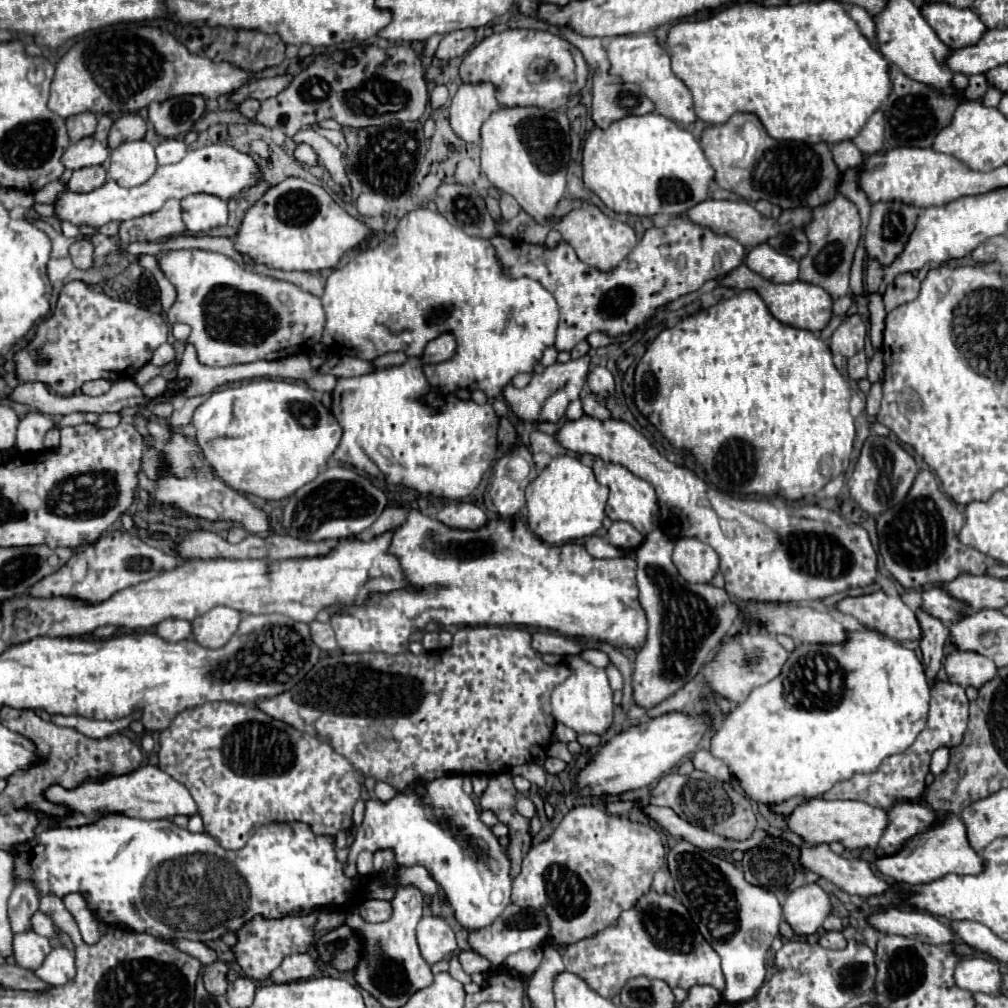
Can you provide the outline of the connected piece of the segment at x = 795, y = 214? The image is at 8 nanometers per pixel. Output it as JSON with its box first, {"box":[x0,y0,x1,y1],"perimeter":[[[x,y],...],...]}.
{"box":[686,200,812,246],"perimeter":[[[706,200],[700,202],[698,206],[690,208],[686,212],[686,216],[702,226],[712,228],[716,234],[724,234],[730,238],[736,238],[740,244],[744,246],[758,246],[762,242],[766,242],[770,236],[782,234],[782,232],[790,232],[794,228],[804,230],[804,226],[808,222],[812,222],[812,210],[808,208],[796,208],[796,210],[782,210],[782,214],[778,218],[766,218],[762,216],[752,204],[748,204],[746,200],[738,200],[738,202],[728,202],[728,200]]]}

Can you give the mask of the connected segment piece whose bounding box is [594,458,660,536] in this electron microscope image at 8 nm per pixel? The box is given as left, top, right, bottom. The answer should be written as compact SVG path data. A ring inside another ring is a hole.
M596 458L596 462L594 462L594 474L596 474L596 480L600 484L604 484L604 486L610 488L610 498L608 498L608 504L606 504L606 516L612 522L616 522L616 520L630 522L644 536L650 534L654 528L658 528L660 508L658 508L658 502L656 502L656 492L654 492L654 488L646 480L636 478L632 472L628 472L620 464L604 462L600 458Z

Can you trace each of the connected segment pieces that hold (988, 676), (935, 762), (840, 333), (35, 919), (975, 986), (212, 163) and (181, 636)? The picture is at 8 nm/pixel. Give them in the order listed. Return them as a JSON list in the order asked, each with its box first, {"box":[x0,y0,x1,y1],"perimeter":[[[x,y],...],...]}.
[{"box":[944,650,996,688],"perimeter":[[[954,650],[952,654],[948,654],[944,670],[948,674],[948,680],[960,684],[962,688],[968,686],[980,688],[996,676],[996,664],[990,658],[978,652],[964,652],[964,650]]]},{"box":[930,748,950,776],"perimeter":[[[938,748],[938,750],[932,754],[930,770],[932,770],[934,776],[938,776],[938,774],[942,774],[942,772],[946,770],[946,766],[948,766],[948,754],[950,754],[948,748]]]},{"box":[830,314,866,358],"perimeter":[[[858,314],[846,316],[846,320],[834,330],[830,338],[830,350],[836,354],[842,354],[846,358],[854,356],[864,348],[864,338],[866,338],[866,326],[862,324]]]},{"box":[30,910,58,938],"perimeter":[[[40,910],[30,918],[30,924],[32,924],[32,930],[34,930],[36,934],[40,934],[40,936],[56,938],[56,934],[58,934],[58,928],[56,928],[54,920],[52,920],[48,914],[40,912]]]},{"box":[954,956,1002,994],"perimeter":[[[966,956],[956,964],[954,970],[956,986],[970,992],[984,994],[1000,994],[1002,978],[998,970],[998,962],[982,958],[982,956]]]},{"box":[54,144,258,228],"perimeter":[[[212,144],[198,150],[191,150],[186,145],[186,156],[180,162],[158,166],[158,170],[140,186],[122,188],[116,182],[108,180],[104,186],[88,194],[76,194],[70,190],[60,192],[60,196],[54,202],[54,214],[58,220],[68,220],[74,226],[100,228],[112,220],[124,222],[144,214],[152,214],[160,210],[168,198],[182,200],[188,194],[204,192],[204,194],[214,194],[222,200],[228,200],[232,196],[238,196],[246,186],[256,184],[256,176],[258,176],[256,162],[248,154],[242,154],[228,144]]]},{"box":[156,620,192,642],"perimeter":[[[164,620],[156,626],[156,634],[168,642],[180,642],[192,636],[192,626],[186,620]]]}]

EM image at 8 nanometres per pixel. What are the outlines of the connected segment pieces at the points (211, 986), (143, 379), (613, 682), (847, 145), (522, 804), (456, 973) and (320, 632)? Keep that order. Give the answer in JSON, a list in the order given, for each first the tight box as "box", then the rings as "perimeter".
[{"box":[204,960,228,996],"perimeter":[[[220,960],[206,966],[204,968],[204,988],[214,996],[226,994],[226,988],[228,988],[226,974],[228,974],[228,966],[224,962],[220,962]]]},{"box":[134,364,160,386],"perimeter":[[[148,364],[148,366],[142,366],[142,368],[138,370],[138,374],[134,376],[134,382],[136,382],[138,386],[144,386],[150,378],[154,378],[154,376],[158,376],[158,374],[160,374],[160,368],[154,366],[154,364]]]},{"box":[606,662,622,690],"perimeter":[[[612,662],[606,666],[606,674],[608,674],[610,686],[612,686],[614,690],[622,690],[622,674],[618,672],[618,668],[616,668]]]},{"box":[832,140,864,172],"perimeter":[[[850,140],[834,144],[832,146],[832,156],[834,156],[834,162],[840,168],[840,172],[844,172],[848,168],[856,168],[856,166],[860,166],[864,162],[862,152]]]},{"box":[516,796,536,818],"perimeter":[[[520,796],[516,808],[518,808],[518,812],[520,812],[522,816],[526,816],[526,818],[532,818],[532,816],[536,814],[536,808],[534,808],[534,804],[532,804],[532,800],[530,800],[528,796]]]},{"box":[448,956,470,984],"perimeter":[[[452,956],[448,964],[450,964],[450,966],[448,966],[448,974],[452,974],[452,978],[456,978],[456,980],[462,982],[462,984],[468,984],[468,982],[470,982],[470,976],[462,970],[462,966],[460,966],[460,962],[458,962],[458,956]]]},{"box":[310,620,338,652],"perimeter":[[[314,620],[310,624],[310,632],[312,632],[312,640],[316,642],[316,646],[320,650],[326,650],[326,652],[334,652],[338,646],[336,646],[336,638],[334,638],[334,630],[330,624],[324,624],[324,622],[318,622]]]}]

